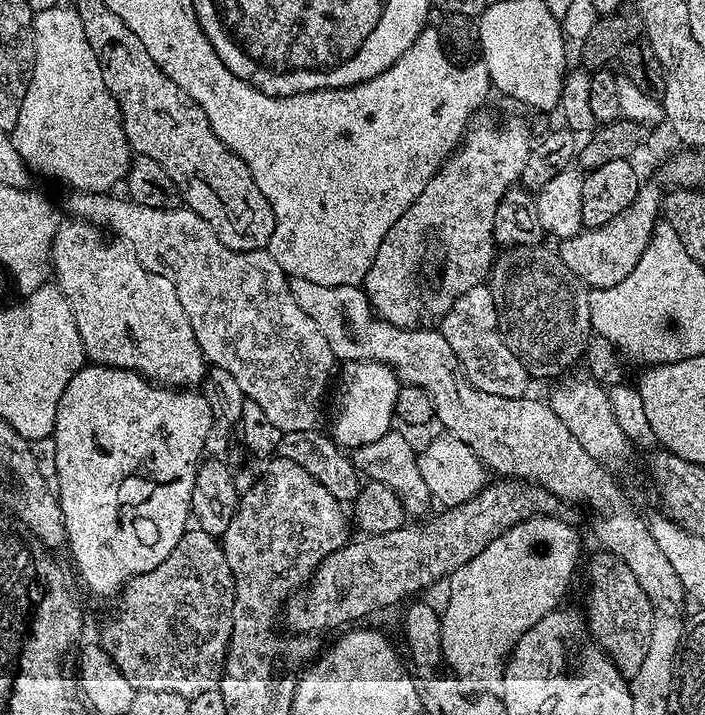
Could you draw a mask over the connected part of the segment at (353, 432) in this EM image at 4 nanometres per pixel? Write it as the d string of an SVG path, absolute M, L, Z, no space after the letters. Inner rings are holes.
M353 360L339 369L340 385L336 388L336 409L332 412L330 436L341 449L355 450L370 442L378 442L393 431L396 403L402 381L395 370L373 360Z

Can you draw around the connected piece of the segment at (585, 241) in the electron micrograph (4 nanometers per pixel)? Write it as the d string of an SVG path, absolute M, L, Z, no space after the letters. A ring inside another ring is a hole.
M648 182L641 183L638 194L618 218L610 218L597 228L584 228L577 236L571 236L569 240L561 240L558 251L562 262L579 278L589 289L609 288L618 286L634 266L638 266L638 258L646 250L646 246L652 241L652 233L655 232L658 221L662 216L662 192Z

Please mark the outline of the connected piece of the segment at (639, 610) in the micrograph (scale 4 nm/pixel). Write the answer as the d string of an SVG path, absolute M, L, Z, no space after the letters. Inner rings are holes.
M607 550L597 551L597 556L588 564L592 581L588 584L588 597L584 600L582 611L588 621L588 631L600 649L618 666L625 678L638 674L646 650L650 650L650 634L654 619L652 599L638 586L638 578L618 557Z

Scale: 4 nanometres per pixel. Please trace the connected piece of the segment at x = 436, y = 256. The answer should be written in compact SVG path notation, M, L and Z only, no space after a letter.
M484 115L472 117L456 151L441 164L406 214L390 226L364 279L362 287L376 315L399 328L418 328L439 321L466 290L479 288L489 279L494 259L494 210L498 210L502 194L519 181L534 136L528 133L528 124L520 116L495 120Z

